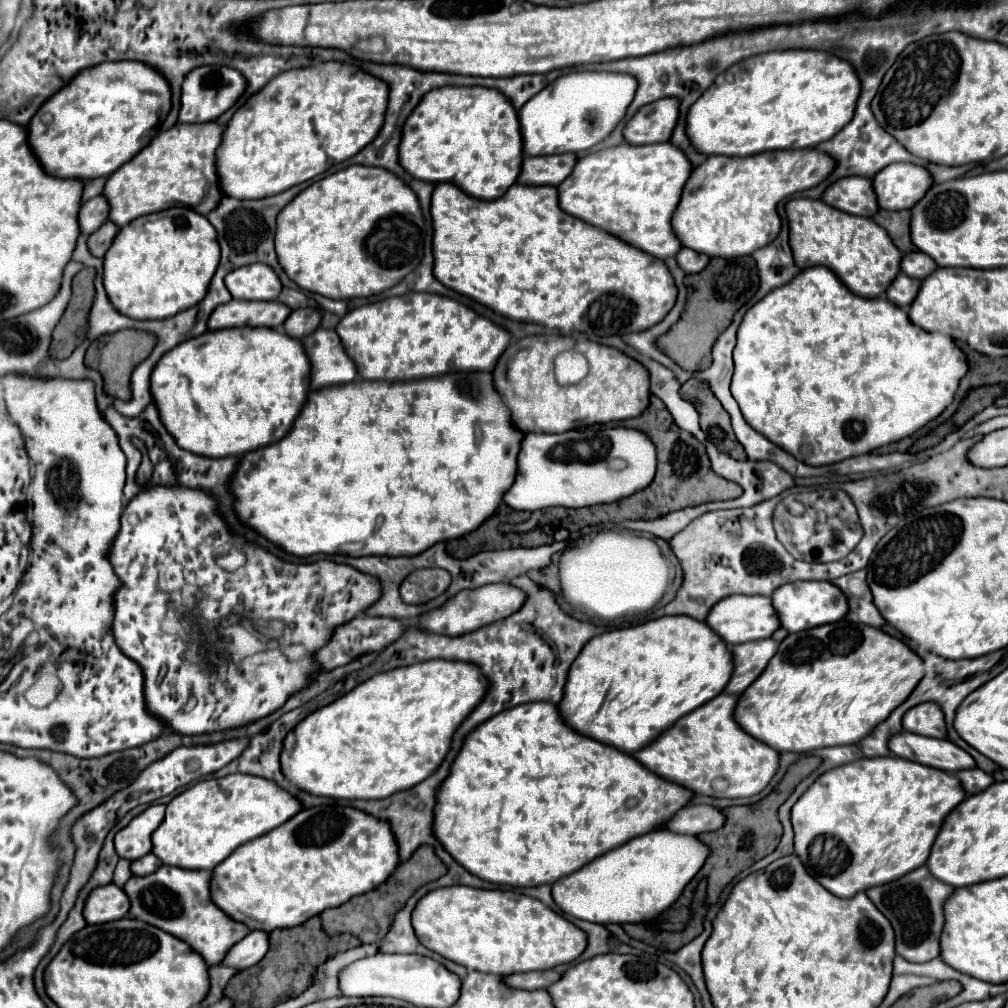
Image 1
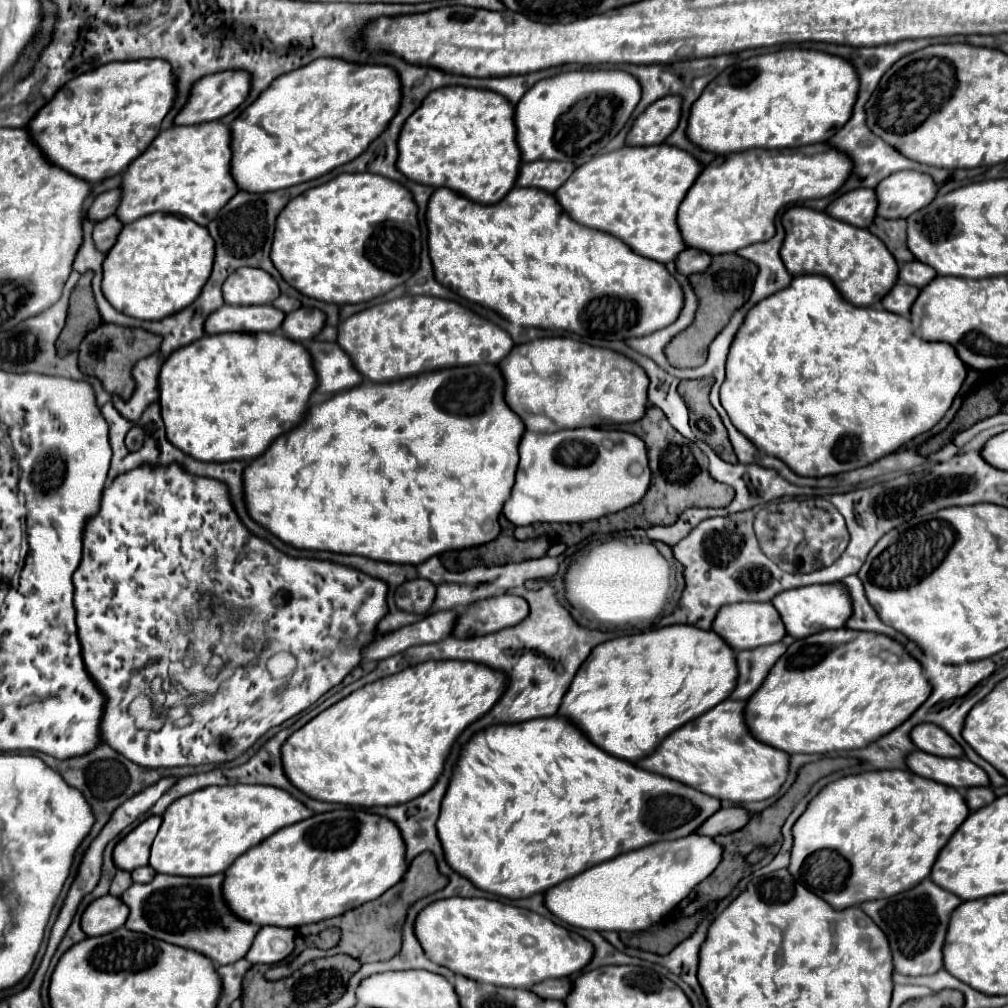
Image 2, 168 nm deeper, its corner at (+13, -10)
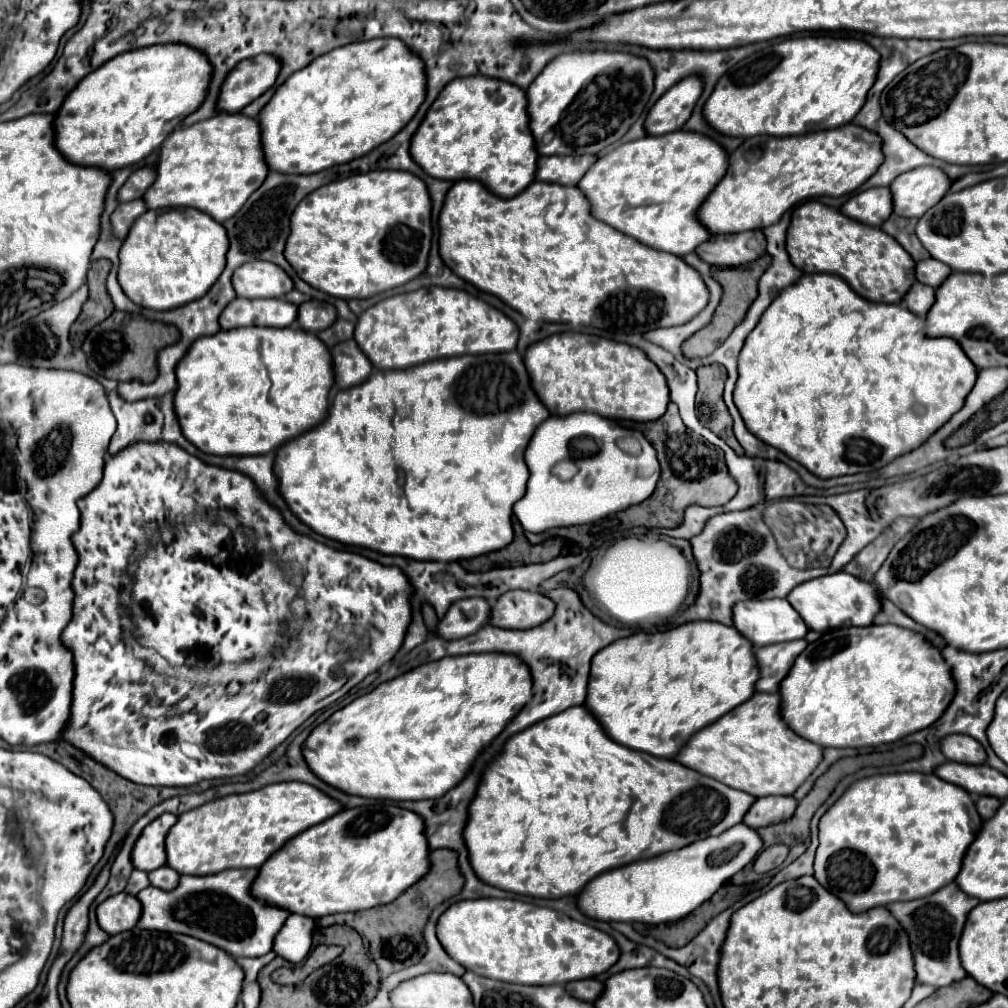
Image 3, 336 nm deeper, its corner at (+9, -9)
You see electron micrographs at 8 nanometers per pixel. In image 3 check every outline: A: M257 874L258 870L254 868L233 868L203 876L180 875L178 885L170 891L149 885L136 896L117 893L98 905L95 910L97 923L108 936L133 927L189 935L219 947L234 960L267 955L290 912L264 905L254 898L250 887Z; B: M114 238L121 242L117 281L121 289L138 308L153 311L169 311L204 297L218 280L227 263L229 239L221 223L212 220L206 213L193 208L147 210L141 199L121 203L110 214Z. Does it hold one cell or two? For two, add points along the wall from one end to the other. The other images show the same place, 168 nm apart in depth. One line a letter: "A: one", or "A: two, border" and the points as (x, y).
A: two, border (136, 896), (141, 911), (135, 926)
B: two, border (147, 210), (131, 224), (122, 242)

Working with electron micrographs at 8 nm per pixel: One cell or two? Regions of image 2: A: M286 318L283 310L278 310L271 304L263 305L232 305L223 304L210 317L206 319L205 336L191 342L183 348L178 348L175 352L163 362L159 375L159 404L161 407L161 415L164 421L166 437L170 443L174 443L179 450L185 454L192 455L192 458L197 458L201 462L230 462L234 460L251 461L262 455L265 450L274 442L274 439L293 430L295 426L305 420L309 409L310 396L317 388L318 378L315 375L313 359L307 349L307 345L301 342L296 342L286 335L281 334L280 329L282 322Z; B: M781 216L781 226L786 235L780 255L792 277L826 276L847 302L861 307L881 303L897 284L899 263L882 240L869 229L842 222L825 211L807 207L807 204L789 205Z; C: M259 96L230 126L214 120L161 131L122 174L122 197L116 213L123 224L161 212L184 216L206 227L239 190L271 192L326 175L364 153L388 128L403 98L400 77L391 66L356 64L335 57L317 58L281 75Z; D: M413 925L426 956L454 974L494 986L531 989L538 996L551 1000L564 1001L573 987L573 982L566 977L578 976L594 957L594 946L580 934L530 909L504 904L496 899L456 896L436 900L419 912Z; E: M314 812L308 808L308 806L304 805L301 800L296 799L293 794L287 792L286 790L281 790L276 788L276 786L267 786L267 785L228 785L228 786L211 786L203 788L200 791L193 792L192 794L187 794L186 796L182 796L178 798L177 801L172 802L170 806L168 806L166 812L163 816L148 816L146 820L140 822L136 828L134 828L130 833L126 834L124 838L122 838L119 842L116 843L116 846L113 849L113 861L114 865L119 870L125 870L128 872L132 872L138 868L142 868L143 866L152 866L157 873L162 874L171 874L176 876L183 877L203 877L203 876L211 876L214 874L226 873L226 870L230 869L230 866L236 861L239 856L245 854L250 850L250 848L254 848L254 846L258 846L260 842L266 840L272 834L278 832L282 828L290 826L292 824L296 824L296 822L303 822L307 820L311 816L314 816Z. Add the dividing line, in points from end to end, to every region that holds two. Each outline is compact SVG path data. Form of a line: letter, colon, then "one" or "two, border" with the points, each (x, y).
A: two, border (279, 332), (230, 331), (205, 334)
B: one
C: two, border (230, 126), (230, 172), (239, 189)
D: two, border (565, 978), (544, 979), (531, 989)
E: two, border (161, 816), (161, 824), (151, 843), (149, 864)

